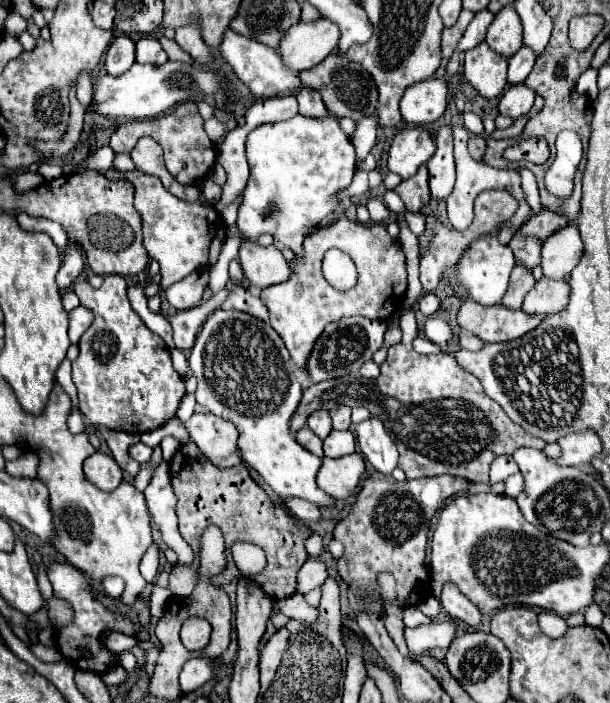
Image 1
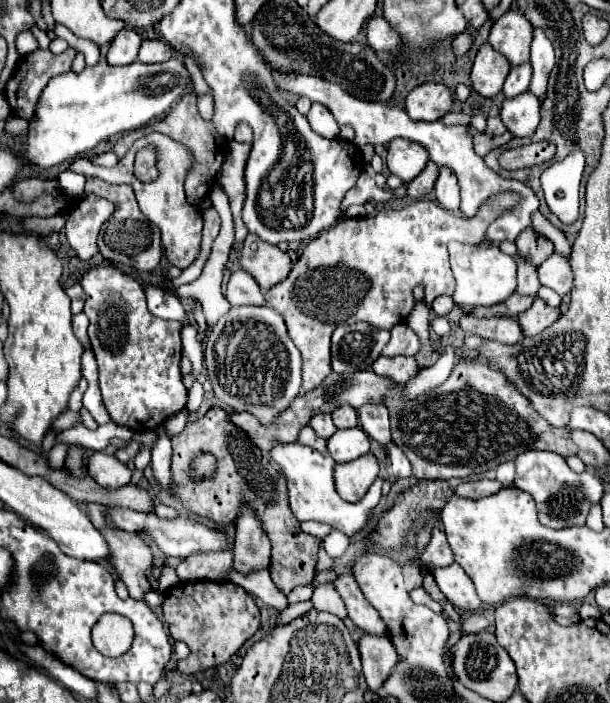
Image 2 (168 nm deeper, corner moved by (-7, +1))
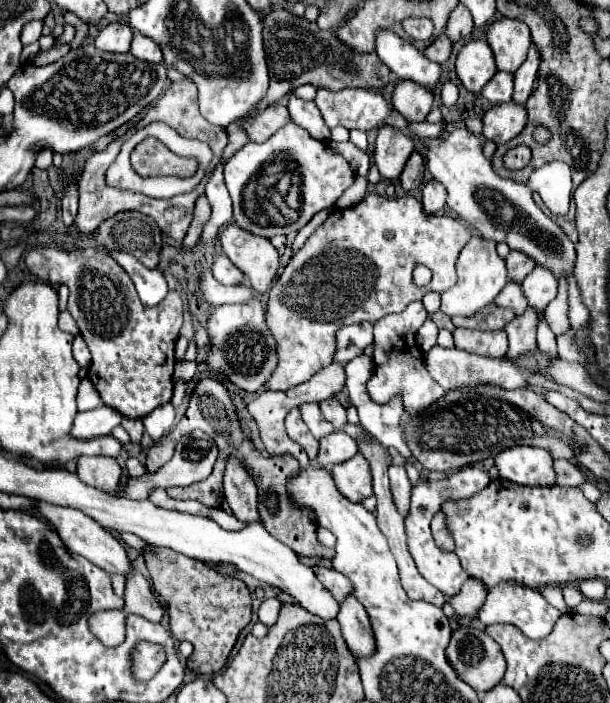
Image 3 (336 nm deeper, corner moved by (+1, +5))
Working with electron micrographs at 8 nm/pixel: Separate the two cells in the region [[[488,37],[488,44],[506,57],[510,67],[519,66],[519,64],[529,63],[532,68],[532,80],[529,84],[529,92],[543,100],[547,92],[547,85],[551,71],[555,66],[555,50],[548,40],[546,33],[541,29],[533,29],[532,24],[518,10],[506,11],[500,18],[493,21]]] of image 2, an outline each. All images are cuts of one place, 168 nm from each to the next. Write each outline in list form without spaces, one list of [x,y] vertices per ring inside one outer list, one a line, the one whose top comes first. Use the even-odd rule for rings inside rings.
[[[518,10],[506,11],[493,23],[487,43],[506,57],[510,67],[529,63],[533,27],[524,14]]]
[[[538,28],[533,29],[529,64],[532,68],[529,92],[543,100],[547,92],[550,73],[555,66],[555,50],[546,33]]]

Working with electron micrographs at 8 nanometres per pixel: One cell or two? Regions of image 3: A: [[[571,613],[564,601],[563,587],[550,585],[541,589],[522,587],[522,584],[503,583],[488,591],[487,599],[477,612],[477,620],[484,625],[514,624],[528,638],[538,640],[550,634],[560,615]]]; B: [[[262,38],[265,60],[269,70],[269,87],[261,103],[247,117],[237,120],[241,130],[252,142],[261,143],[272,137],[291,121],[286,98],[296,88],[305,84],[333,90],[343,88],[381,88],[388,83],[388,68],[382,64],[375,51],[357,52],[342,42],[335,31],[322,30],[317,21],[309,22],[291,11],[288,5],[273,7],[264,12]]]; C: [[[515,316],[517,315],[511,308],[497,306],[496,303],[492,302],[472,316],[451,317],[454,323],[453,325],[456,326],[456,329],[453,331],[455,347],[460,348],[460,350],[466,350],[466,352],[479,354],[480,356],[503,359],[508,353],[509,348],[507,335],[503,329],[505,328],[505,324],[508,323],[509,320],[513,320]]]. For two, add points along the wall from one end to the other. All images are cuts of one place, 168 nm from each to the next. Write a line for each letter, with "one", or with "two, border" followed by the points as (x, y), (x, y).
A: two, border (539, 589), (541, 595), (561, 614)
B: two, border (283, 101), (269, 103), (258, 113), (247, 117)
C: two, border (456, 327), (472, 327), (482, 330), (488, 328), (502, 329)

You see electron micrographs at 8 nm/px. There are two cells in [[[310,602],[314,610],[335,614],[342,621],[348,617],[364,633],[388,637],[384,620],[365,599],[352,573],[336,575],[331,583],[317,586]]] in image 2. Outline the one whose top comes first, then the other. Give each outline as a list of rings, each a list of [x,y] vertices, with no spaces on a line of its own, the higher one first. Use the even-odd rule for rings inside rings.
[[[351,574],[336,575],[332,587],[346,605],[347,617],[364,633],[388,637],[386,624],[374,606],[365,599],[362,589]]]
[[[332,583],[317,586],[310,597],[310,602],[312,602],[314,610],[335,614],[342,621],[347,618],[346,605],[343,603],[339,594],[335,593]]]

